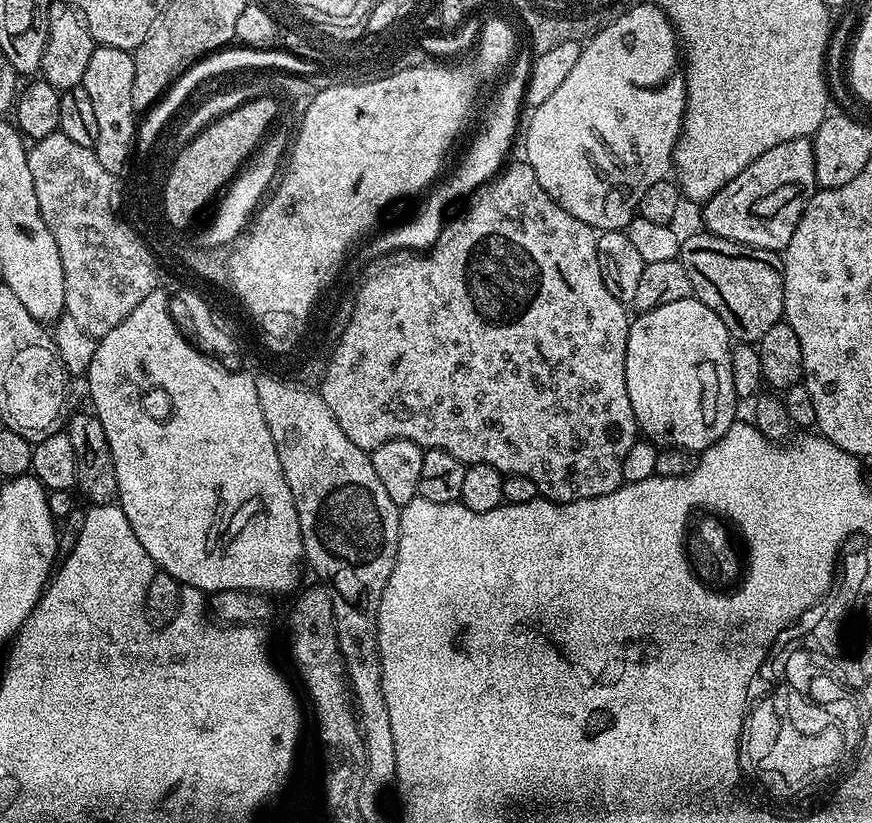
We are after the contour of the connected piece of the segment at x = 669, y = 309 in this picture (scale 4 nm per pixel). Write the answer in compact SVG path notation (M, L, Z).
M675 300L639 313L629 323L626 342L626 390L630 394L630 406L634 406L639 431L657 446L683 448L697 454L718 442L738 420L738 397L730 374L731 353L732 344L722 318L701 300Z

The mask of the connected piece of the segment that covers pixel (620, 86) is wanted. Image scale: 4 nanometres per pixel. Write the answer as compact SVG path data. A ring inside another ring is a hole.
M645 2L633 9L627 10L622 18L614 22L613 25L602 29L591 41L585 43L581 47L578 54L578 63L570 70L570 75L563 80L562 86L558 86L558 90L554 90L554 94L550 94L550 98L546 98L546 102L542 102L542 106L531 109L530 115L527 117L526 128L528 124L528 133L524 136L524 152L526 155L526 163L532 167L534 174L538 174L538 182L542 182L542 190L546 190L546 194L550 194L550 198L554 198L554 202L558 202L558 206L562 206L570 214L574 214L574 218L578 218L582 222L586 222L592 228L597 230L624 230L627 229L632 217L637 215L640 203L642 202L642 194L646 194L646 190L650 190L650 186L654 186L654 182L665 179L673 171L674 165L672 163L672 155L676 153L676 143L680 137L680 127L684 124L684 107L686 106L686 86L684 85L684 69L682 67L682 49L676 38L676 30L672 27L671 22L668 21L668 16L663 12L655 2Z

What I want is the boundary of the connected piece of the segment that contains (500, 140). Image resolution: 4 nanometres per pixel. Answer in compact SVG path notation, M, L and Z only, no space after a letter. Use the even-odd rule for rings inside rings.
M517 51L511 64L503 73L502 79L495 85L496 93L489 98L488 105L484 108L484 117L481 118L480 125L477 126L476 133L473 134L472 141L469 142L468 149L464 152L464 157L457 162L456 169L448 177L446 177L447 175L443 177L444 184L437 183L427 193L428 201L409 220L404 220L401 224L386 229L385 232L377 231L371 237L373 240L368 244L370 255L380 256L376 258L387 258L391 252L421 253L428 251L439 238L440 231L444 229L446 217L449 215L448 207L458 203L460 199L463 201L465 198L471 197L472 193L494 179L505 167L506 161L509 159L509 157L507 158L508 151L512 148L512 139L516 136L516 127L519 124L521 127L522 124L520 107L523 109L526 104L528 83L532 77L533 59L531 51Z

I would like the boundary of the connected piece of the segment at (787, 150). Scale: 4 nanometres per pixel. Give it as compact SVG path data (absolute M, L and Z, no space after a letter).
M807 136L790 138L790 142L778 142L778 146L770 146L766 154L754 158L746 170L742 170L722 190L715 192L710 199L703 201L703 227L716 236L726 238L730 242L745 244L751 248L761 248L779 253L794 238L794 226L798 226L798 218L802 218L802 210L809 196L817 191L818 185L814 174L814 146Z

